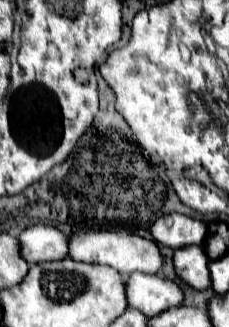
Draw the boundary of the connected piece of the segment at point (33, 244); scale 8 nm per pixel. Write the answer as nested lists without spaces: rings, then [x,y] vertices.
[[[34,224],[20,234],[22,256],[30,262],[48,262],[68,258],[70,238],[50,224]]]

